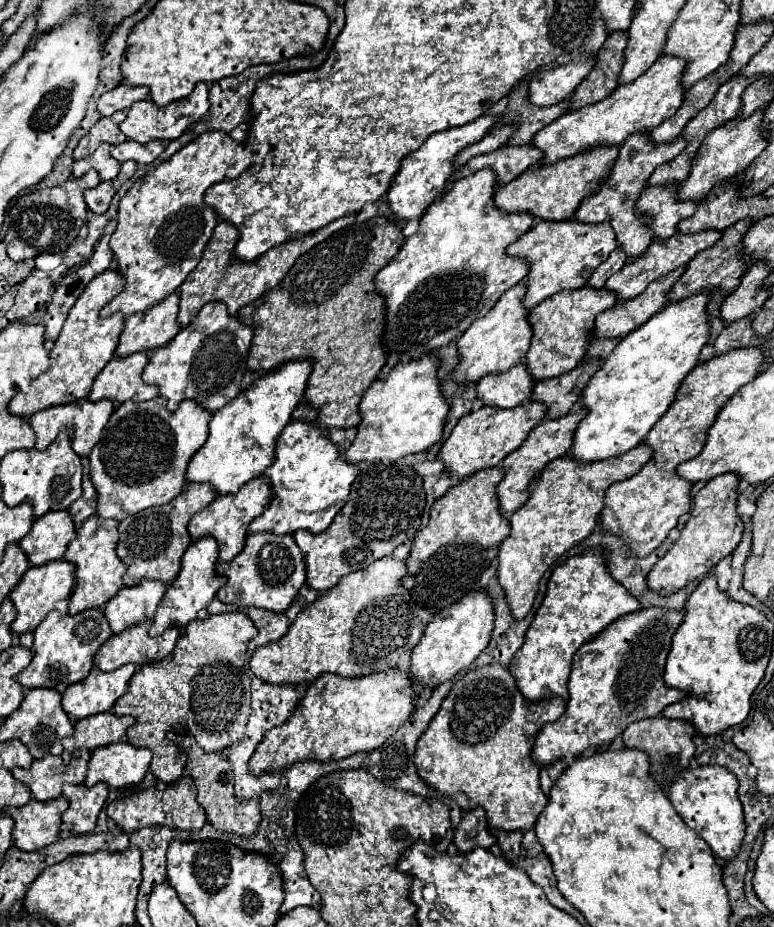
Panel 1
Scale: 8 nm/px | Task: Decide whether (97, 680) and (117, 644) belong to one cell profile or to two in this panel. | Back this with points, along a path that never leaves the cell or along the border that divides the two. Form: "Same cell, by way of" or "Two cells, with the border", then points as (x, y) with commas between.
Two cells, with the border (95, 666), (105, 672), (116, 671), (116, 669), (120, 669), (120, 667), (128, 663), (133, 663), (137, 668)

